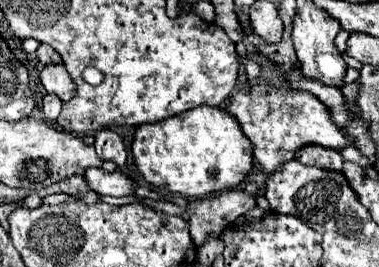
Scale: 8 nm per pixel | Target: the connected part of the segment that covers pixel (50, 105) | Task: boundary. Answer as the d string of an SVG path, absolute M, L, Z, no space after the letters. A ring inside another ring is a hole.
M46 95L44 101L42 101L42 111L46 115L46 119L54 121L58 115L60 115L60 99L56 95Z

